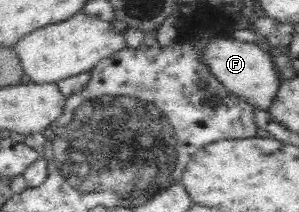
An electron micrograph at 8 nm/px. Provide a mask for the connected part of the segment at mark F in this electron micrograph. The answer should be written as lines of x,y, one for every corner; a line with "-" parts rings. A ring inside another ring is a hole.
215,36
200,53
200,60
231,94
239,96
255,108
268,111
280,83
272,53
254,42
238,41
232,36

